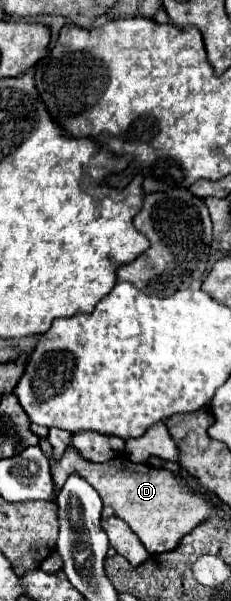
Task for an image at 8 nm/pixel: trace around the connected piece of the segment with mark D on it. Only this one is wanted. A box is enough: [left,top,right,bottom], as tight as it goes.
[40,438,210,554]

